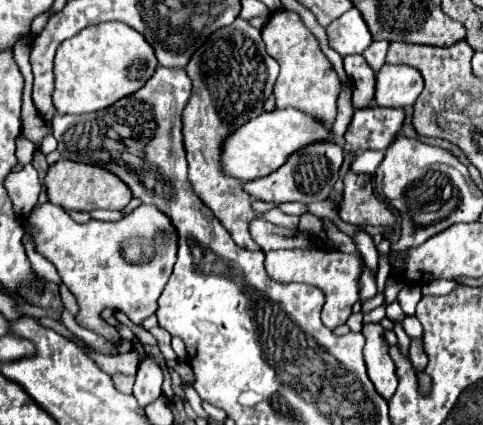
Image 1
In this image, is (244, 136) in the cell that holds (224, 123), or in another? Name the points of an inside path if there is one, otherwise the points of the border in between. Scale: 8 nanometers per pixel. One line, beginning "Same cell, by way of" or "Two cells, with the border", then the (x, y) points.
Two cells, with the border (243, 183), (240, 179), (225, 175), (220, 170), (219, 155), (221, 145), (227, 138), (227, 135), (230, 135), (236, 128), (264, 112)

